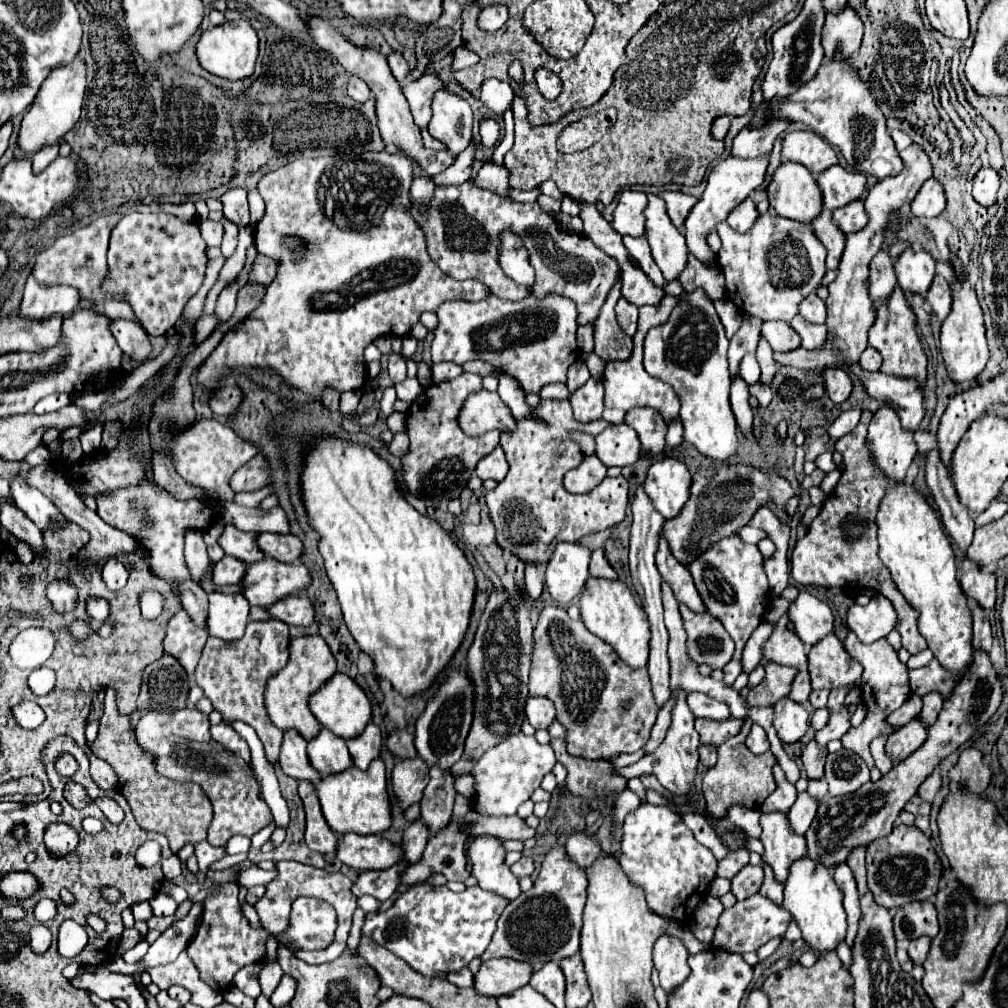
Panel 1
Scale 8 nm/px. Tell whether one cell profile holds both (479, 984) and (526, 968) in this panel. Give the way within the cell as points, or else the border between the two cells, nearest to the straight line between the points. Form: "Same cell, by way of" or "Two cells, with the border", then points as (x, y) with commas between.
Same cell, by way of (502, 970)

